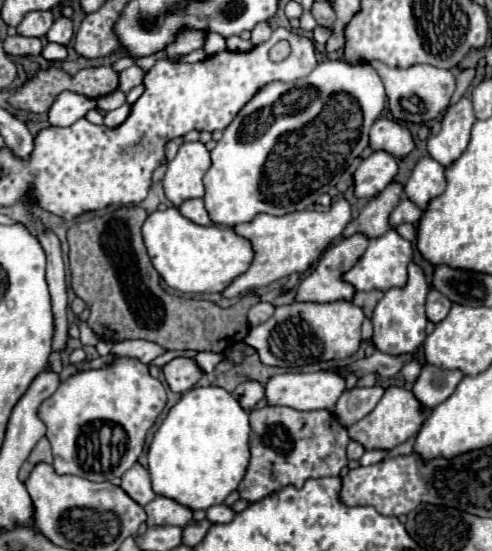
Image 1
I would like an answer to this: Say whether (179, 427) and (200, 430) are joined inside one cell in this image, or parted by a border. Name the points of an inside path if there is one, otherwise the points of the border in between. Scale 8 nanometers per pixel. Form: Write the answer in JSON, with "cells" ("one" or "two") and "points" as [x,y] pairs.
{"cells":"one","points":[[190,429]]}

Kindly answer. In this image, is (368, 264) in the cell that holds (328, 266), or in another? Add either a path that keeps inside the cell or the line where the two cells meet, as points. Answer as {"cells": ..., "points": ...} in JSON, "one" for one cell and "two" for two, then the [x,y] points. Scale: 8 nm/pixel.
{"cells":"two","points":[[357,291],[353,284],[343,279],[343,275],[350,271],[355,266],[355,263],[364,255],[369,239]]}

